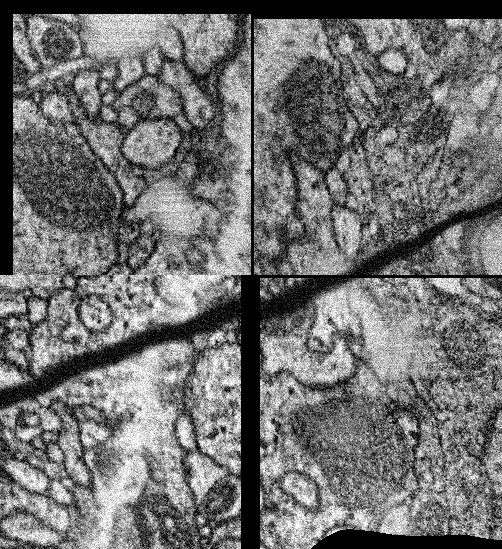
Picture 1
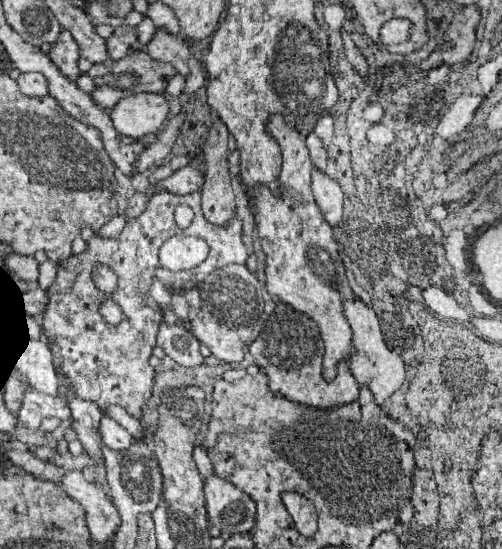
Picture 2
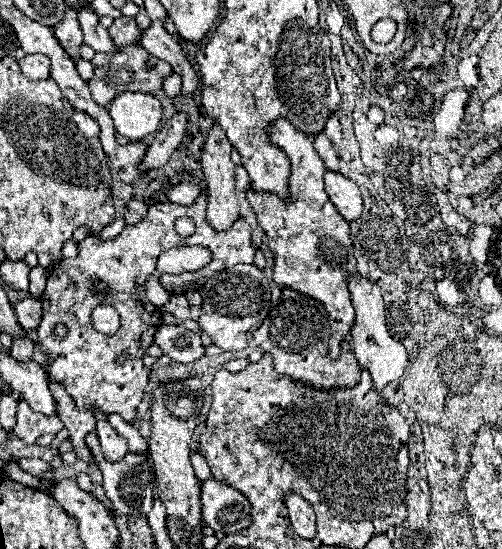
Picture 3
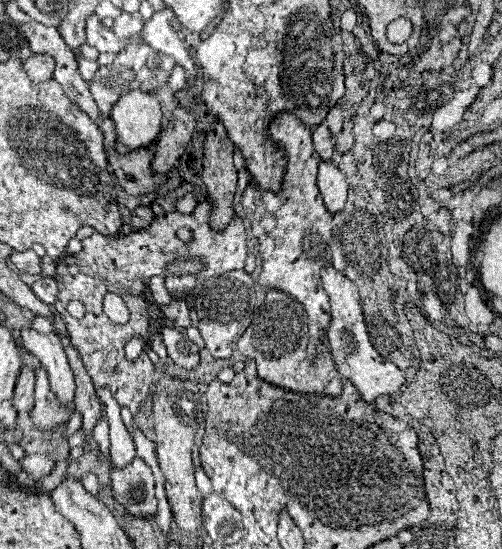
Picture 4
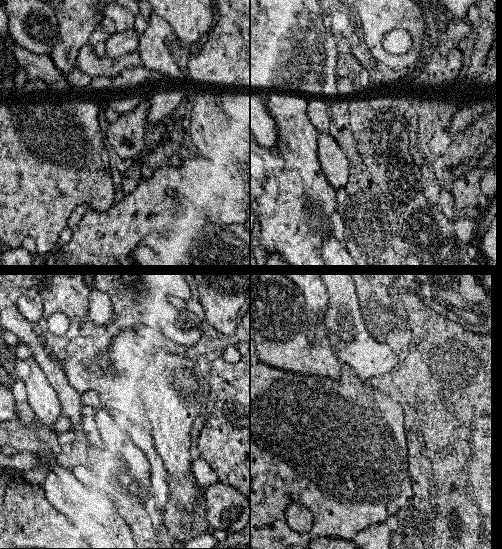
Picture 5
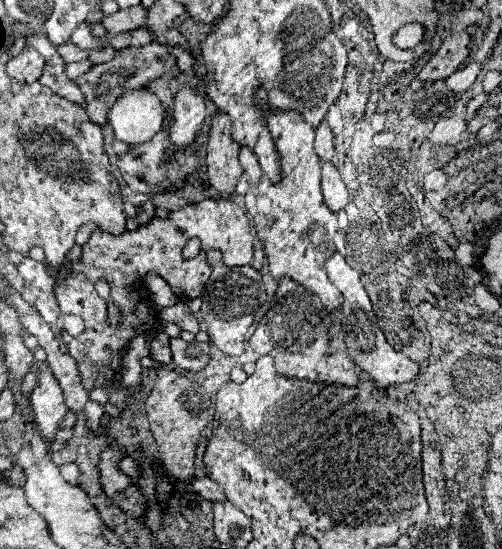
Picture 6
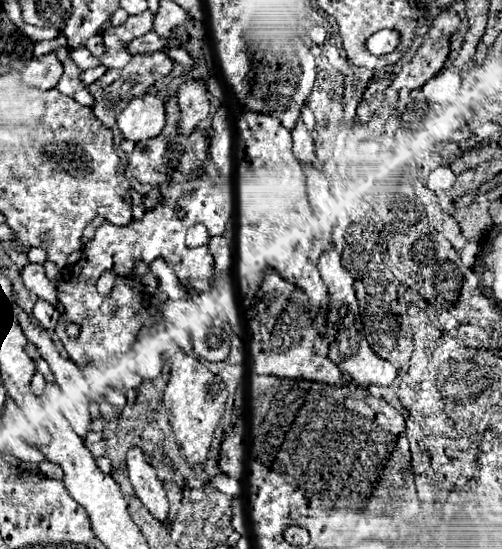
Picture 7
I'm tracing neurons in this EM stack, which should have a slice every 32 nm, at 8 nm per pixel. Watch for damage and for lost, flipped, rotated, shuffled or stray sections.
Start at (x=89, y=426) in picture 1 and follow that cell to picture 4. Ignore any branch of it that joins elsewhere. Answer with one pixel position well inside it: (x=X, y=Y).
(x=122, y=448)

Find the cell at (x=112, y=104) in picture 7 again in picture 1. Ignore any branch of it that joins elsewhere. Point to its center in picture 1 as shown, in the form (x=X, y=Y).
(x=148, y=99)

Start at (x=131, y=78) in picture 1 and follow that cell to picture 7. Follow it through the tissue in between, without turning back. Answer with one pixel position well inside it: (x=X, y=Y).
(x=139, y=26)

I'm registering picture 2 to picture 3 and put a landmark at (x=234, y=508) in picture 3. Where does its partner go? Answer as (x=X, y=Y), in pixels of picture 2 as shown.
(x=238, y=510)

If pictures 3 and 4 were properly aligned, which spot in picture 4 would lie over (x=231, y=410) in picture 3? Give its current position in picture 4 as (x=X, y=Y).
(x=224, y=420)

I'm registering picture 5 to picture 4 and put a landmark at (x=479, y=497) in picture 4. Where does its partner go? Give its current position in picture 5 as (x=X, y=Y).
(x=456, y=484)

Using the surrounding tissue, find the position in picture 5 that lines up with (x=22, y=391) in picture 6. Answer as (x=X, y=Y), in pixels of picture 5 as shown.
(x=16, y=392)

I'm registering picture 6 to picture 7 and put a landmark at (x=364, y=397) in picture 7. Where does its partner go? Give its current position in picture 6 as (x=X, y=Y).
(x=380, y=397)

